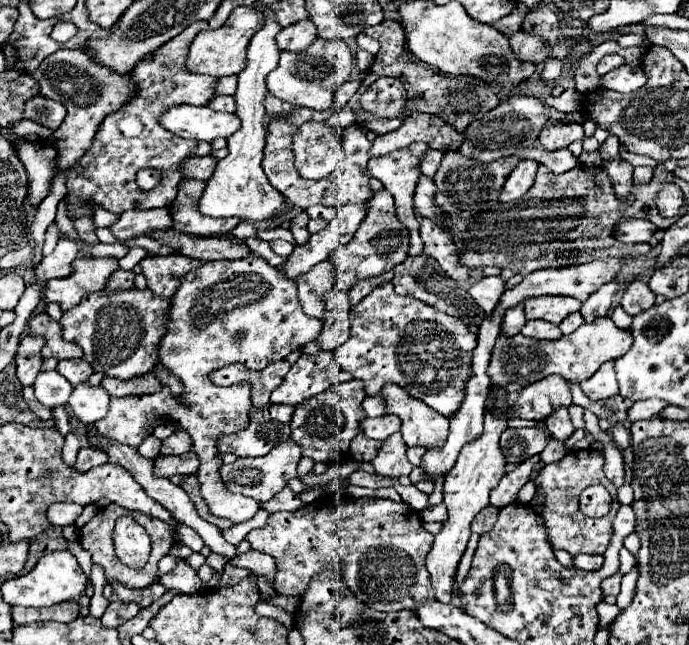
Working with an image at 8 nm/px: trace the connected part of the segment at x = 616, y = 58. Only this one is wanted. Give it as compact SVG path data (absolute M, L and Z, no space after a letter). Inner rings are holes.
M609 54L609 56L605 56L599 64L597 64L597 74L601 76L601 74L607 74L607 72L611 72L613 68L619 68L619 66L623 66L625 64L625 60L619 56L619 54Z

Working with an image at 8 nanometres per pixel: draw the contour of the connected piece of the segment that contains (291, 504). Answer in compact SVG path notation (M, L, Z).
M289 486L283 488L275 498L271 498L271 502L259 504L259 508L267 510L269 514L271 514L271 512L279 512L279 510L289 510L289 512L293 512L293 510L299 510L301 506L303 506L303 502L299 500L299 496L295 496L295 494L291 492Z

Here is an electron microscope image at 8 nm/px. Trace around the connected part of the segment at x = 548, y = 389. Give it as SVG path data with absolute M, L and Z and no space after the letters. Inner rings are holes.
M547 376L521 390L517 396L517 404L511 406L511 412L517 418L541 422L559 406L571 406L569 384L565 378Z

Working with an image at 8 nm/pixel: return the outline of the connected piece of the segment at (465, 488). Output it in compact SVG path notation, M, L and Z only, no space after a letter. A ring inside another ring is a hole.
M491 388L491 394L487 398L487 412L485 412L485 432L475 442L469 442L461 450L455 466L445 476L443 502L449 510L449 518L443 522L443 528L435 536L435 544L427 556L427 570L431 574L435 600L445 602L445 604L451 602L453 576L455 576L457 564L459 564L459 560L467 548L469 536L471 536L471 530L469 530L471 520L479 514L479 510L489 506L489 492L499 484L499 480L507 472L507 462L505 462L501 448L499 448L499 436L507 428L507 418L509 418L507 408L505 408L505 400L507 400L507 394L503 390ZM491 410L495 410L499 416L495 416Z

